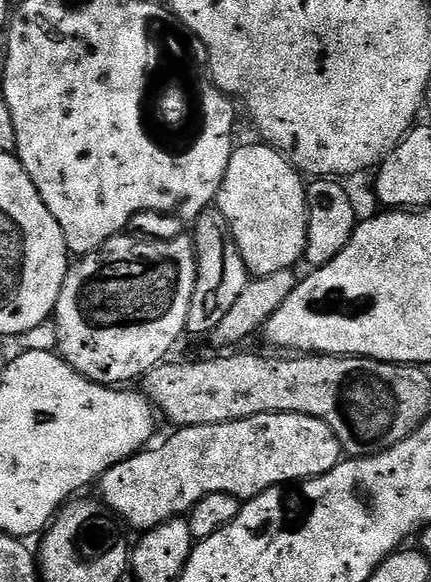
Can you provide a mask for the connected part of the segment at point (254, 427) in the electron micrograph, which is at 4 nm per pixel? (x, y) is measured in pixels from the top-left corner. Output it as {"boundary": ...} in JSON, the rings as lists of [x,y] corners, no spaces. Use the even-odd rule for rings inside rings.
{"boundary":[[[270,412],[257,414],[248,420],[180,428],[172,433],[160,448],[151,446],[135,453],[129,459],[113,466],[98,481],[98,495],[102,503],[106,504],[116,517],[126,521],[132,529],[135,527],[148,530],[159,527],[175,517],[186,517],[191,507],[209,494],[229,494],[246,502],[278,484],[293,484],[323,476],[333,470],[333,466],[337,466],[345,456],[343,447],[337,442],[337,434],[333,434],[333,430],[325,426],[321,418],[313,418],[309,414]]]}

